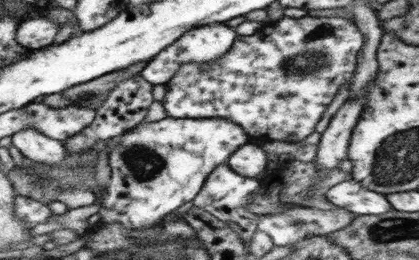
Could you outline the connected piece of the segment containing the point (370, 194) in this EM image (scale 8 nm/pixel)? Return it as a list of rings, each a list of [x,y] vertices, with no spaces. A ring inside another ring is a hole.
[[[348,178],[326,192],[329,202],[355,215],[380,215],[391,210],[385,196],[365,188],[359,181]]]

